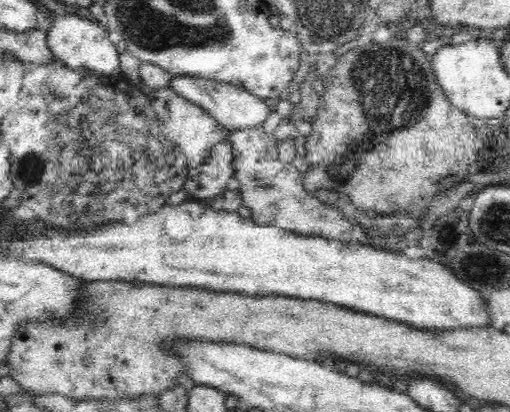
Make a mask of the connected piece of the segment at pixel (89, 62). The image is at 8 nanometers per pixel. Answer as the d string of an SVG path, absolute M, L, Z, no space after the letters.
M79 16L54 17L49 24L47 43L55 58L63 61L69 68L76 71L91 71L97 76L119 75L123 72L119 49L109 40L107 27L99 22L89 22Z

